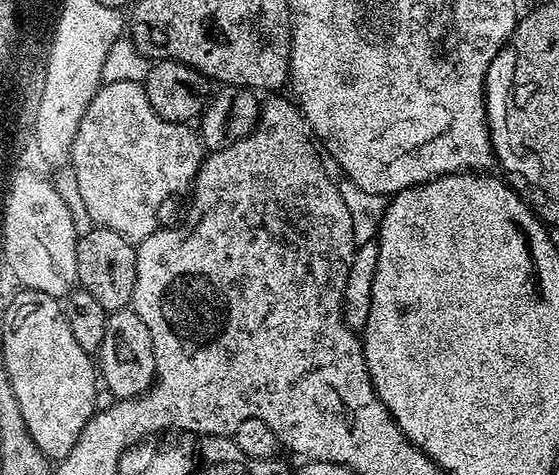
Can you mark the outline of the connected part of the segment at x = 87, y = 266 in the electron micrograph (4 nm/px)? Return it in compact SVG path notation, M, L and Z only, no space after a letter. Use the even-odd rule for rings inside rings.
M94 226L77 241L78 277L77 282L85 286L88 294L107 313L123 311L130 306L137 280L137 248L128 239L106 227Z

